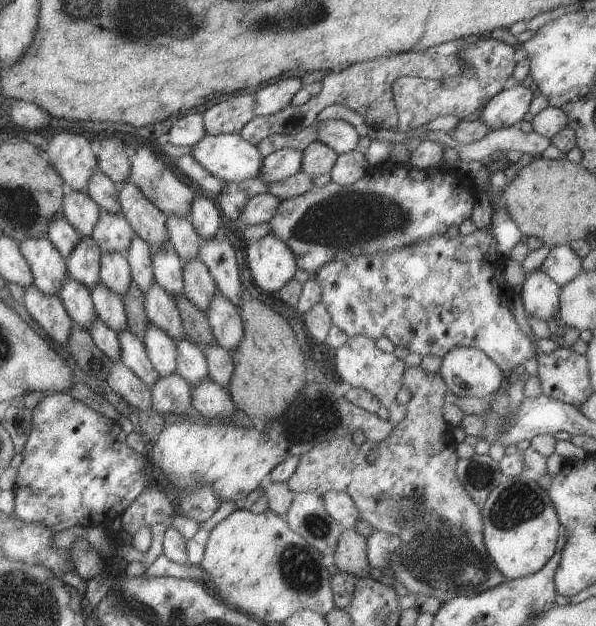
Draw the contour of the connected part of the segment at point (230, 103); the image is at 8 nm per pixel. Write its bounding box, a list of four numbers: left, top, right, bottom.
[202,94,255,135]

